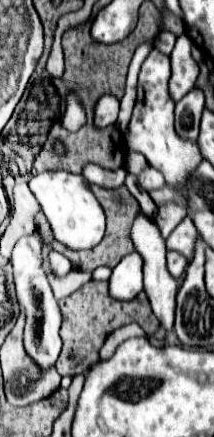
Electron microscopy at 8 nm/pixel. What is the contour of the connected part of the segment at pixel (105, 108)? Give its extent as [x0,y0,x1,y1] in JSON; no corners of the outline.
[95,95,119,127]

